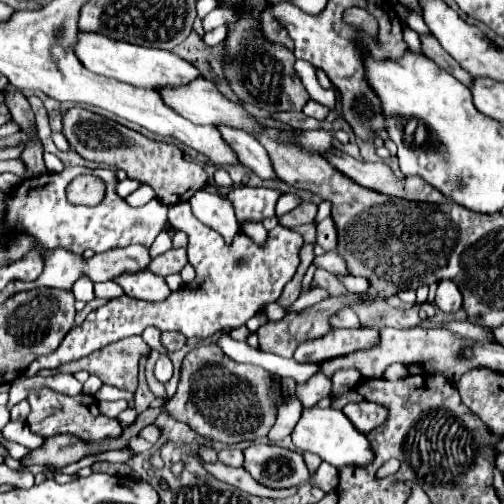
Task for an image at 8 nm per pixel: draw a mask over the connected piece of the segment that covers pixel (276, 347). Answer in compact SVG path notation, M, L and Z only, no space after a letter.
M330 297L304 311L288 313L282 321L268 321L256 331L260 339L258 349L280 357L292 357L298 343L326 335L330 329L328 317L346 305L344 297Z

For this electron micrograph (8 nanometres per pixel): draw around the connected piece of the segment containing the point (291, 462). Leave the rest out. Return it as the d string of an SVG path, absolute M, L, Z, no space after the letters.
M250 445L244 449L244 469L264 487L300 487L310 479L300 453L276 445Z

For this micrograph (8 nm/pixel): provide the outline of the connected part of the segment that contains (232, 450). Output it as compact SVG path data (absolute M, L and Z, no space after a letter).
M226 447L222 451L218 451L218 459L226 465L232 465L232 467L242 467L242 451L236 449L236 447Z

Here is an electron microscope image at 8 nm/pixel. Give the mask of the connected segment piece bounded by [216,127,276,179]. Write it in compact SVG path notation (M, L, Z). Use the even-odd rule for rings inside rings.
M216 127L216 129L220 131L220 135L224 135L224 141L236 151L236 155L240 155L242 165L252 169L262 179L276 179L266 149L252 135L236 131L234 127Z

